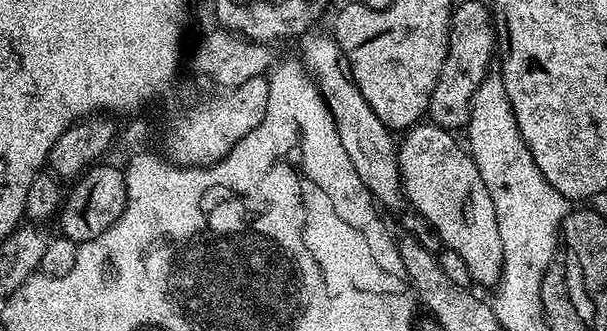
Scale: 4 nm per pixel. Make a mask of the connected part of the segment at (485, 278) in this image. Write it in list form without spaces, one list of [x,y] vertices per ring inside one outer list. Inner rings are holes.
[[[421,122],[403,133],[404,141],[398,144],[400,153],[400,177],[404,183],[404,199],[413,204],[415,211],[430,222],[432,229],[440,235],[444,248],[462,254],[462,262],[470,266],[473,285],[481,284],[489,290],[495,289],[502,274],[502,238],[498,234],[498,218],[494,214],[494,202],[490,202],[490,190],[486,190],[486,177],[478,174],[478,166],[472,161],[467,147],[455,140],[453,133],[439,128],[431,122]]]

